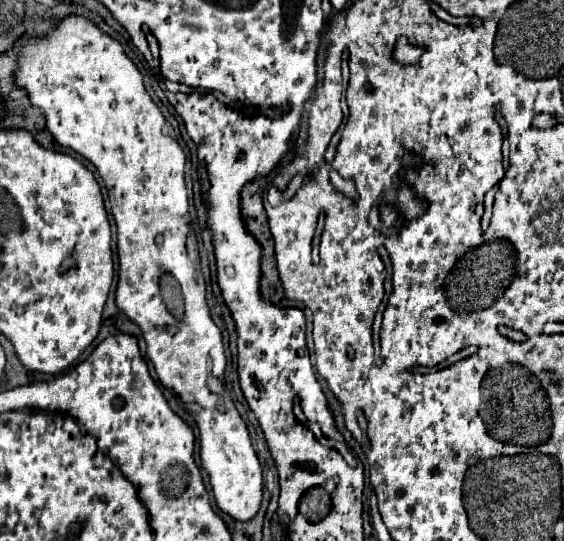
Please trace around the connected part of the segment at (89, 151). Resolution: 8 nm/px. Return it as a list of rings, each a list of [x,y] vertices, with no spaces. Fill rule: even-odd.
[[[68,16],[64,20],[58,22],[58,28],[48,34],[46,38],[42,40],[28,40],[26,46],[24,46],[24,52],[22,52],[22,58],[20,58],[20,68],[16,72],[16,84],[20,88],[26,88],[28,90],[28,96],[30,96],[30,102],[32,106],[40,108],[46,118],[48,118],[48,130],[52,132],[52,136],[56,138],[56,142],[64,148],[72,148],[74,152],[80,152],[80,156],[84,156],[86,160],[90,160],[96,168],[98,168],[98,174],[104,178],[104,184],[106,188],[110,190],[112,194],[112,214],[114,214],[114,220],[116,220],[116,228],[118,228],[118,256],[120,256],[120,268],[118,268],[118,290],[116,290],[116,304],[118,308],[132,320],[136,322],[142,332],[144,332],[144,340],[148,344],[146,348],[146,354],[148,358],[154,362],[154,368],[156,368],[156,374],[160,378],[160,382],[170,388],[174,394],[178,394],[182,398],[182,402],[186,404],[196,404],[196,412],[194,412],[194,420],[200,428],[200,458],[202,458],[202,466],[206,468],[208,476],[210,476],[210,484],[212,484],[212,490],[214,490],[214,496],[216,496],[216,504],[222,512],[230,514],[234,520],[240,520],[240,522],[248,522],[252,520],[258,510],[260,510],[260,504],[262,504],[262,496],[264,496],[264,484],[262,484],[262,466],[260,466],[260,460],[252,448],[252,442],[250,442],[250,434],[248,434],[248,428],[242,420],[242,416],[238,414],[236,406],[232,404],[232,398],[226,394],[226,390],[212,390],[210,384],[214,380],[224,380],[224,370],[226,370],[226,356],[224,356],[224,346],[222,346],[222,332],[220,328],[214,324],[212,320],[212,314],[210,314],[210,306],[206,302],[206,282],[204,282],[204,276],[202,276],[202,266],[200,266],[200,258],[198,256],[190,256],[188,254],[188,246],[186,246],[186,240],[188,240],[188,234],[194,233],[191,224],[192,217],[188,212],[188,190],[186,190],[186,182],[184,182],[184,166],[186,166],[186,154],[184,150],[180,148],[176,137],[174,135],[173,127],[166,121],[160,108],[152,102],[152,98],[146,94],[146,88],[142,84],[142,74],[138,72],[138,68],[134,66],[134,62],[124,54],[120,42],[116,42],[114,38],[102,34],[92,22],[88,22],[86,18],[82,16]],[[164,272],[170,272],[182,286],[182,292],[184,292],[184,300],[186,300],[186,314],[182,320],[176,320],[164,306],[162,298],[160,298],[160,276]]]

